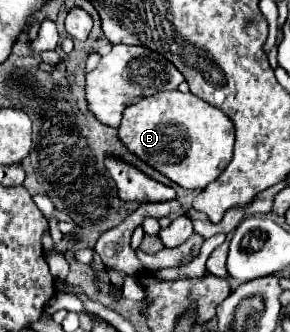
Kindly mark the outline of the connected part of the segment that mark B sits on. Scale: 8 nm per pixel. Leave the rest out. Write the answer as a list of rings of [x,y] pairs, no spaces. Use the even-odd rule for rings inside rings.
[[[160,91],[124,109],[118,127],[124,147],[172,183],[200,191],[224,171],[234,151],[234,123],[192,93]]]

